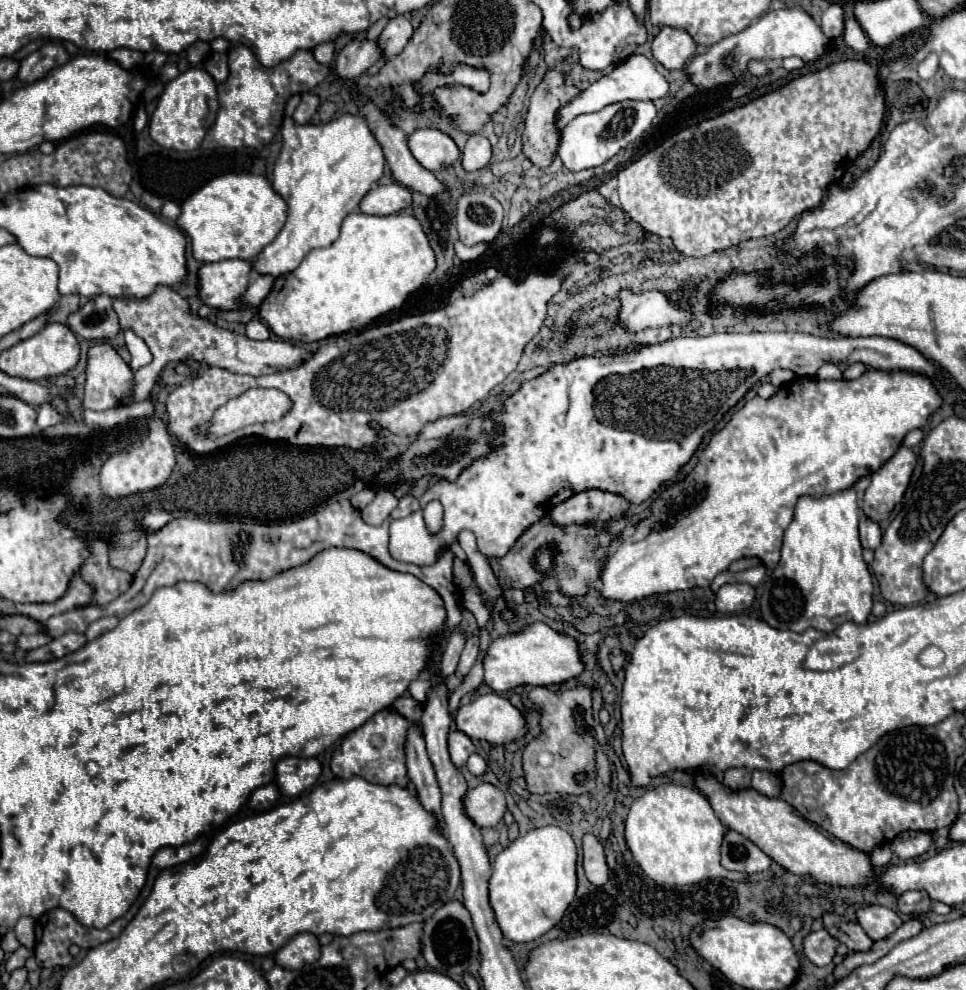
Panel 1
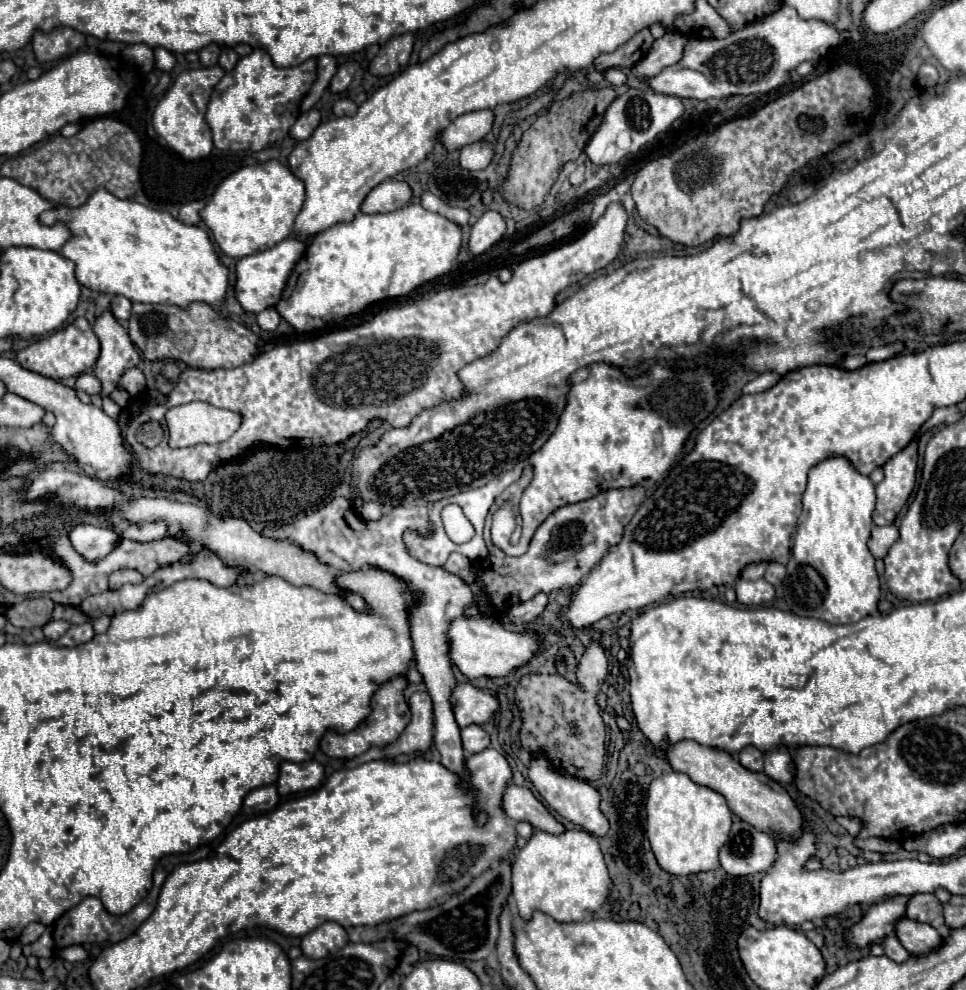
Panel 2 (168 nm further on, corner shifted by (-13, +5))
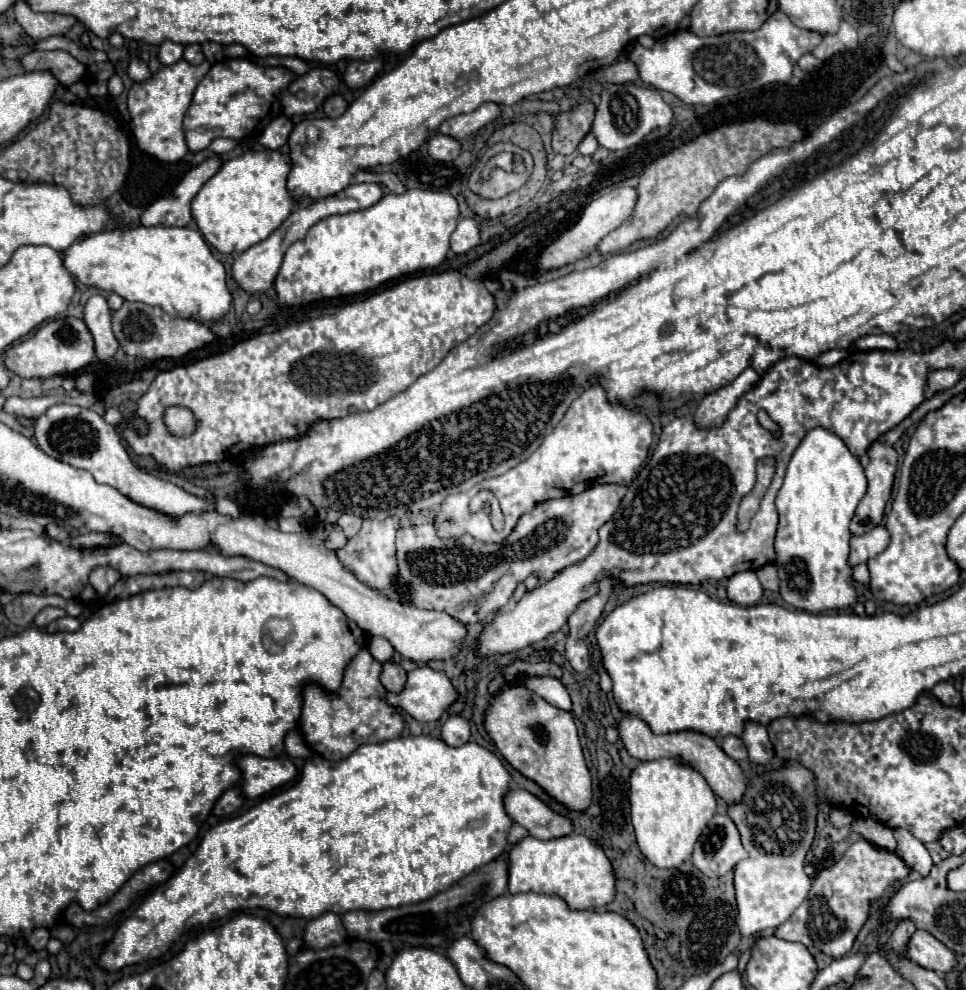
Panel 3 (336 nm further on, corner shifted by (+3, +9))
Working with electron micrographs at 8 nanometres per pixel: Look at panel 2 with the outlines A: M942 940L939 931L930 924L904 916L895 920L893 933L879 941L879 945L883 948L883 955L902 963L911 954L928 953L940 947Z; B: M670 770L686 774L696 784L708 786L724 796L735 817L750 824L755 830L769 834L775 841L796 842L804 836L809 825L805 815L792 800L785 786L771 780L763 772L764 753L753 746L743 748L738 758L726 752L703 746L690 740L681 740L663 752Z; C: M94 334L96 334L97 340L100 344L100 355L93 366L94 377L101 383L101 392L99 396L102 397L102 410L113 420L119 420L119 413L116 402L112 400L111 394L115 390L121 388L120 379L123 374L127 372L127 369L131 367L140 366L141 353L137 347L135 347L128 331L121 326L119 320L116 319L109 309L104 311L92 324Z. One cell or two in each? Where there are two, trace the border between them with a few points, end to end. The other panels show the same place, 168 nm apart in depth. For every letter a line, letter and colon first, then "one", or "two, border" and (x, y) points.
A: two, border (894, 932), (896, 938), (911, 953)
B: two, border (738, 758), (738, 761), (749, 770), (762, 771)
C: one

